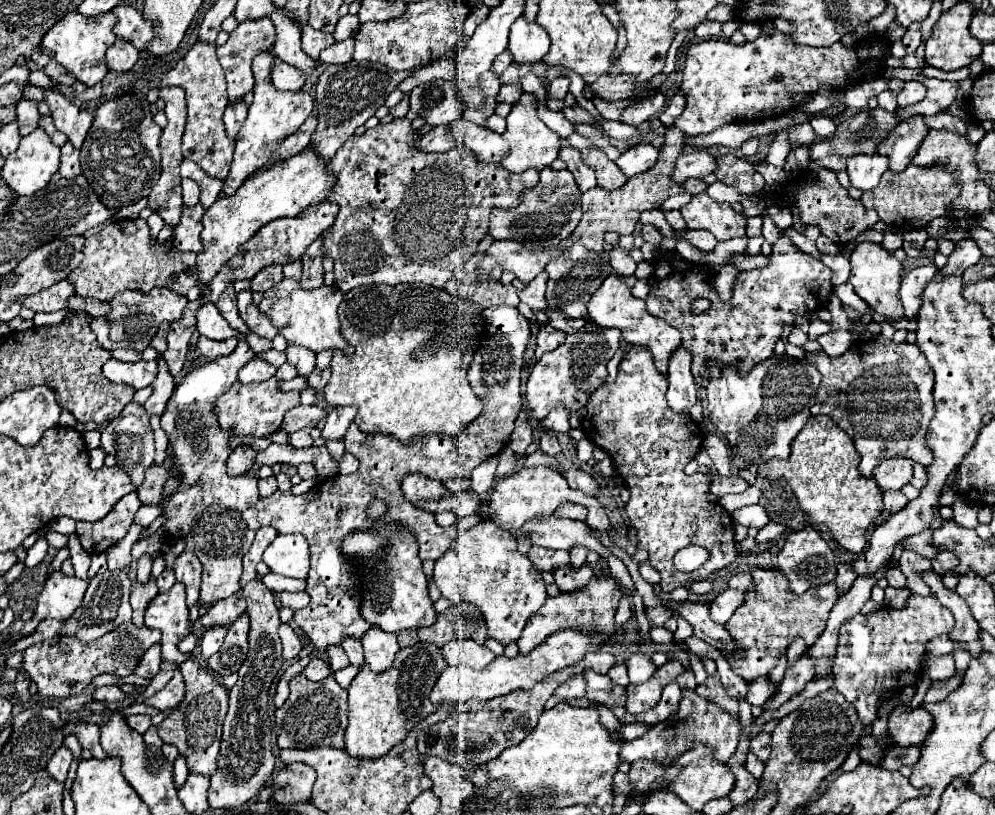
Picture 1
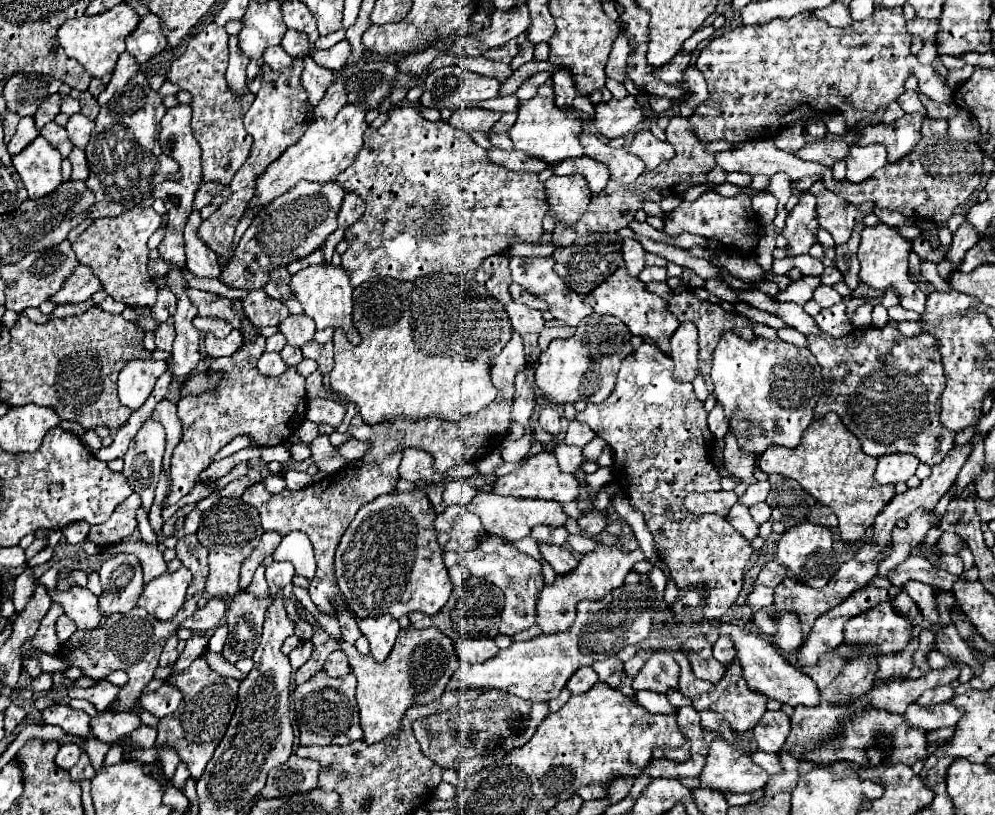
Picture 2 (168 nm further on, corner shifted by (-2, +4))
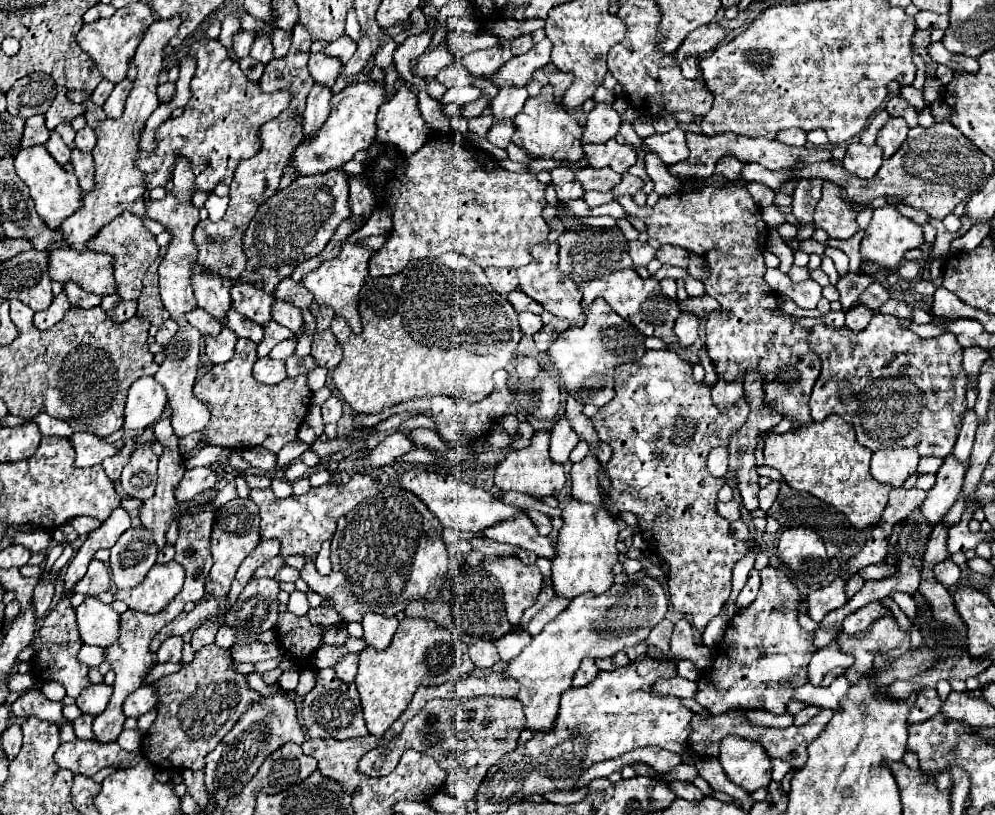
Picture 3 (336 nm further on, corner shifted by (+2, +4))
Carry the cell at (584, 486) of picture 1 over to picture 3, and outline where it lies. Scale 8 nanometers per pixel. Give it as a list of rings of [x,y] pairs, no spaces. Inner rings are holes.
[[[558,419],[552,427],[552,439],[550,439],[550,459],[554,463],[564,465],[568,461],[570,451],[578,445],[578,435],[572,431],[566,419]]]

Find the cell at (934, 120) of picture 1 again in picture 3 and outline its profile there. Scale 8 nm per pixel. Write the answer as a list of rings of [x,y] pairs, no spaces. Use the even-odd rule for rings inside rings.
[[[912,85],[902,87],[902,89],[900,89],[900,95],[902,95],[902,97],[906,97],[906,101],[908,101],[910,105],[918,107],[918,111],[924,111],[924,109],[928,109],[928,107],[930,107],[930,105],[926,103],[926,99],[924,99],[922,91],[920,91],[920,89],[916,89],[916,87],[912,87]]]

